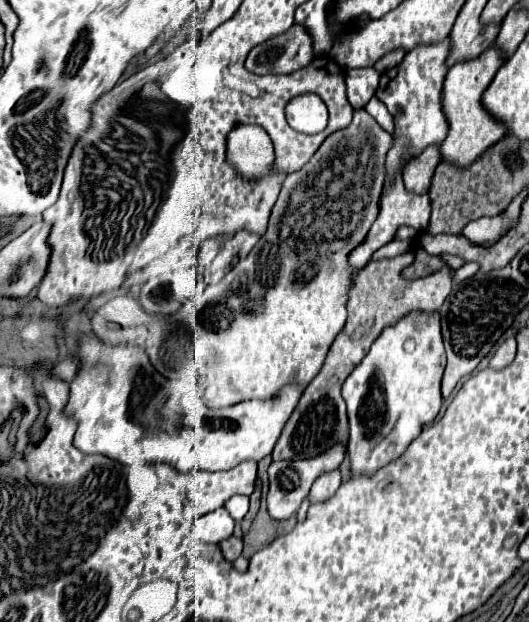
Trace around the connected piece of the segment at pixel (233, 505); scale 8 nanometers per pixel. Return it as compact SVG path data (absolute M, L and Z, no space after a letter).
M245 496L231 498L231 500L225 504L225 508L227 508L227 512L231 514L231 518L241 520L241 518L247 514L247 510L249 510L249 498L245 498Z

